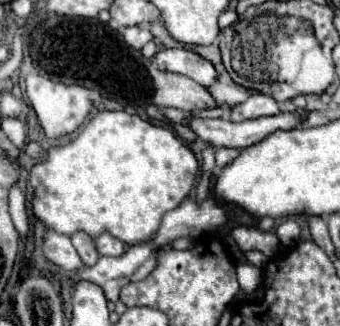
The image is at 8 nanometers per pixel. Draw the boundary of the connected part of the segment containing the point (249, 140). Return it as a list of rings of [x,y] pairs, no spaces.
[[[286,112],[270,118],[256,118],[256,120],[244,120],[244,122],[230,122],[222,118],[190,118],[184,124],[190,126],[200,140],[216,148],[224,146],[224,148],[240,150],[264,140],[276,130],[298,128],[300,116]]]

